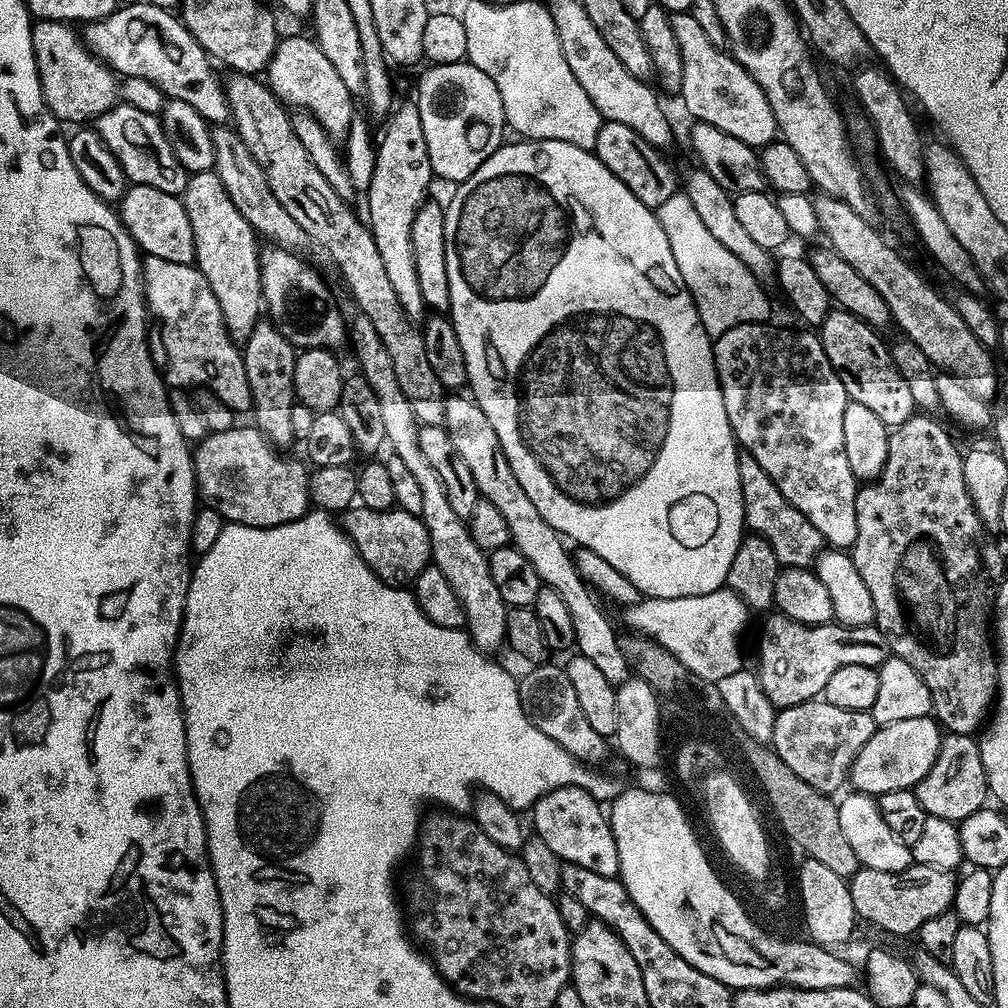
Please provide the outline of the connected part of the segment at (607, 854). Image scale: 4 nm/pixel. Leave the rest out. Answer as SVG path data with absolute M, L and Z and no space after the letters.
M575 783L568 784L565 788L557 788L555 786L549 787L548 793L540 797L539 800L535 801L534 807L536 808L532 812L532 824L534 827L535 835L542 838L542 842L546 842L546 846L550 846L550 850L554 850L554 854L558 854L558 858L564 864L577 864L582 866L586 870L594 870L594 874L606 874L607 876L616 876L620 871L620 863L618 862L618 846L614 842L614 834L612 833L612 826L609 820L609 817L606 815L605 809L604 812L600 809L600 804L587 792L584 788L578 788Z

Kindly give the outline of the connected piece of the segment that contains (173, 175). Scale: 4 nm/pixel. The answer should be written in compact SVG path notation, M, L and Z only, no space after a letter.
M118 102L94 121L94 130L104 139L106 146L118 158L124 175L132 184L154 186L171 196L180 196L188 185L189 173L178 162L174 150L164 133L164 125L157 114L146 114L138 106Z

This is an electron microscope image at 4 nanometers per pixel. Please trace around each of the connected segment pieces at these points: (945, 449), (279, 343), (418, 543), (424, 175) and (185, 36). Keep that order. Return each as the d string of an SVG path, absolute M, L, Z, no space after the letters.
M917 414L906 422L902 422L902 426L891 429L888 438L890 450L882 474L876 480L867 481L856 493L858 538L852 543L850 555L854 566L858 566L858 574L862 574L862 582L866 582L866 590L870 590L870 598L874 598L875 627L888 635L889 640L892 641L893 653L910 662L926 682L928 689L932 692L935 719L949 733L957 736L972 736L979 733L982 725L989 719L998 695L996 690L998 656L994 651L994 636L990 631L990 617L994 612L996 590L999 588L1001 580L1005 579L1006 572L1004 572L1004 556L1000 553L999 546L988 537L989 529L972 504L970 491L967 490L966 479L963 474L964 456L962 449L960 450L959 446L952 441L951 434L936 419L937 417L932 414Z
M262 318L256 324L256 329L243 341L242 351L246 378L252 391L251 411L256 412L255 427L267 436L277 449L288 450L292 443L297 443L294 426L290 426L290 414L298 402L294 386L294 368L298 355L294 345L272 323L271 319Z
M353 506L343 513L342 527L355 544L360 556L387 584L408 586L416 575L429 567L432 559L430 534L418 516L403 512L401 508L389 508L386 512L370 510L363 506Z
M408 102L399 108L400 105L387 117L388 133L378 140L376 165L366 193L366 220L372 229L378 254L382 254L382 262L394 286L394 294L398 294L398 300L402 302L402 308L409 318L420 322L425 319L426 305L422 290L418 288L411 231L414 230L418 210L429 199L428 187L434 181L434 173L430 166L430 154L426 150L426 134L422 132L422 118L415 103Z
M150 2L144 4L128 4L117 7L103 20L94 20L85 23L82 28L82 39L90 51L96 53L110 68L114 69L121 77L137 76L146 78L154 86L158 86L165 97L190 102L194 110L204 115L204 119L216 126L224 126L230 120L230 107L228 93L222 80L216 77L213 61L204 51L199 42L188 32L183 19L173 14L169 9L159 8Z

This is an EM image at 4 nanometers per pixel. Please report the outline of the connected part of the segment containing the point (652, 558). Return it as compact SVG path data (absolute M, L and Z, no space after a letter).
M520 138L517 141L517 144L511 144L511 142L501 144L499 150L490 154L490 158L486 158L486 162L482 162L482 166L478 166L478 170L474 170L474 174L470 174L470 178L459 181L455 185L456 193L453 194L452 201L447 201L444 210L446 218L446 278L450 278L450 319L458 334L458 342L462 342L462 354L466 358L467 387L470 389L470 395L482 410L482 414L486 414L486 418L490 418L490 426L494 426L494 434L498 434L498 442L506 454L506 462L510 462L510 470L514 474L514 478L518 478L518 486L522 486L522 490L526 490L526 498L530 498L530 502L534 502L538 514L542 514L542 518L546 518L546 522L550 522L550 526L554 526L556 532L569 541L577 540L575 543L581 548L589 548L594 550L594 554L602 554L602 558L606 558L606 562L610 562L610 566L622 570L622 574L626 574L626 578L630 578L630 582L634 582L634 586L638 586L638 590L645 597L686 598L698 594L710 594L714 590L725 587L730 562L734 562L734 554L746 532L742 486L738 482L740 456L738 455L736 435L733 434L730 426L730 418L726 418L726 402L722 398L720 379L716 373L716 359L712 357L713 341L702 326L694 298L678 270L678 262L674 262L670 242L666 242L666 234L658 222L655 211L642 202L638 202L638 198L634 198L634 194L630 194L627 186L617 176L610 174L610 170L606 170L606 166L602 166L595 151L557 140Z

